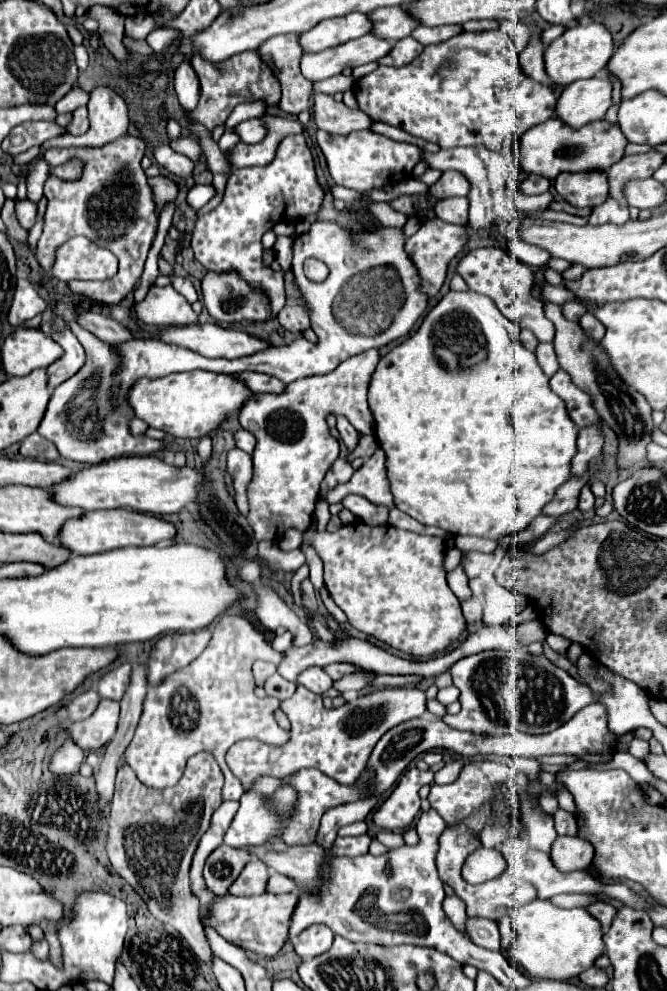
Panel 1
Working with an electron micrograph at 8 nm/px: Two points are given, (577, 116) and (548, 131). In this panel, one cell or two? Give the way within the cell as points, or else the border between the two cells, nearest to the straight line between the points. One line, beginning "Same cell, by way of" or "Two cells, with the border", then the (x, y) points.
Two cells, with the border (554, 117), (557, 117), (572, 129), (579, 129), (591, 122), (604, 119)

